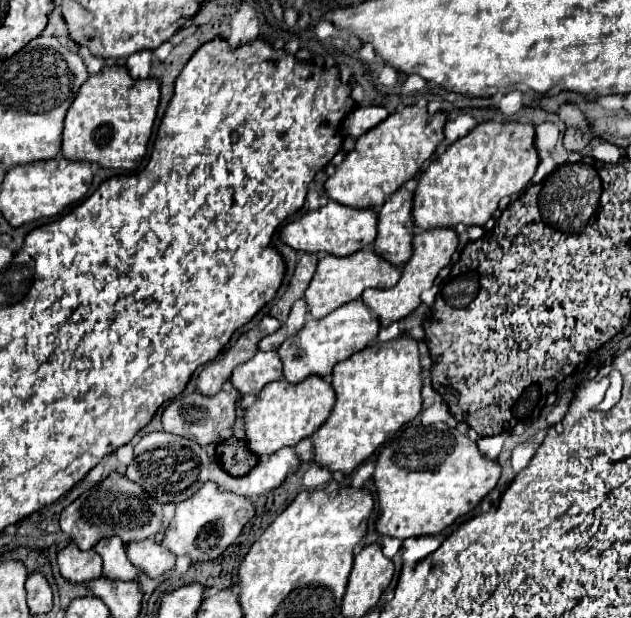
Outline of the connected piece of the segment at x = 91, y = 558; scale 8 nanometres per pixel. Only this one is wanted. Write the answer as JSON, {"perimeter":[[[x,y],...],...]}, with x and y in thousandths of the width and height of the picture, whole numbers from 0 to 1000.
{"perimeter":[[[108,879],[92,892],[92,921],[111,943],[139,943],[162,930],[162,905],[149,888],[127,892],[117,879]]]}

